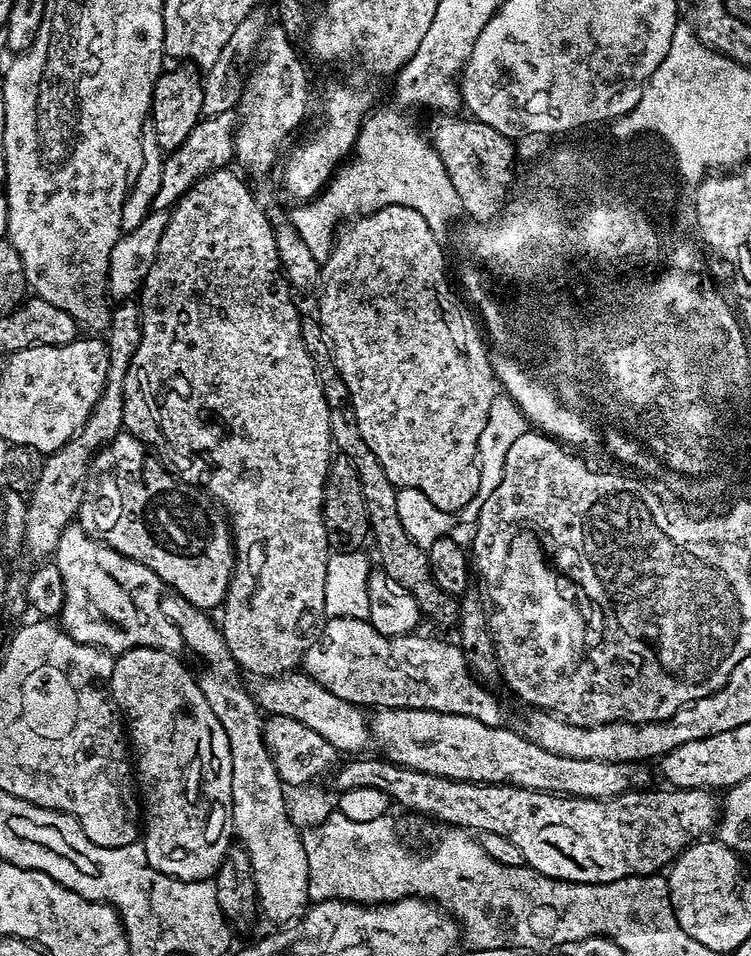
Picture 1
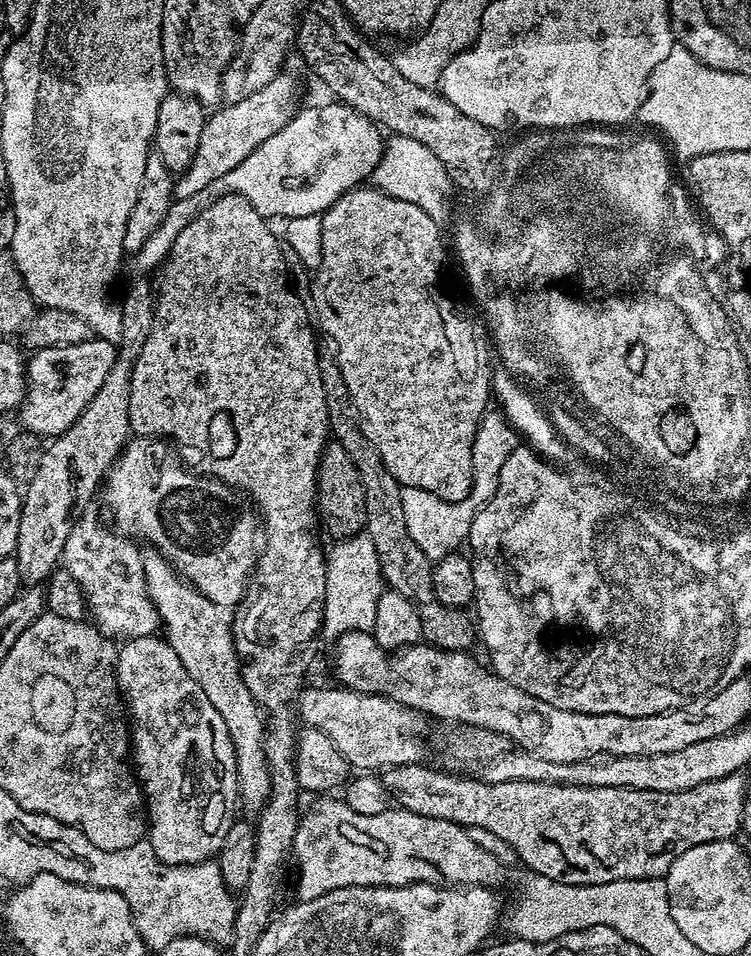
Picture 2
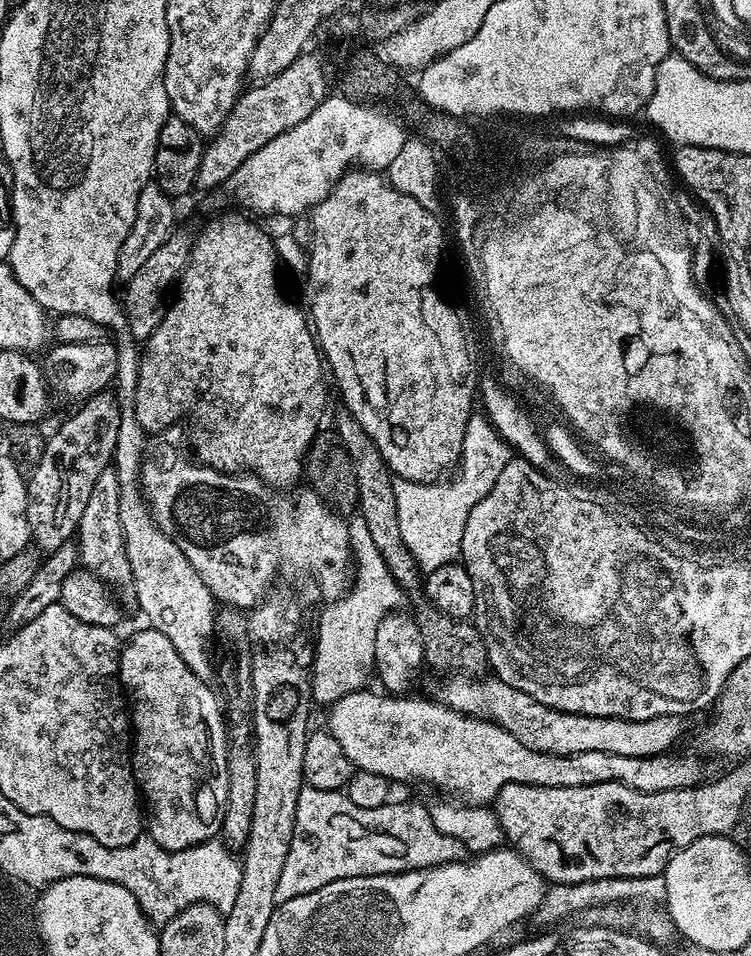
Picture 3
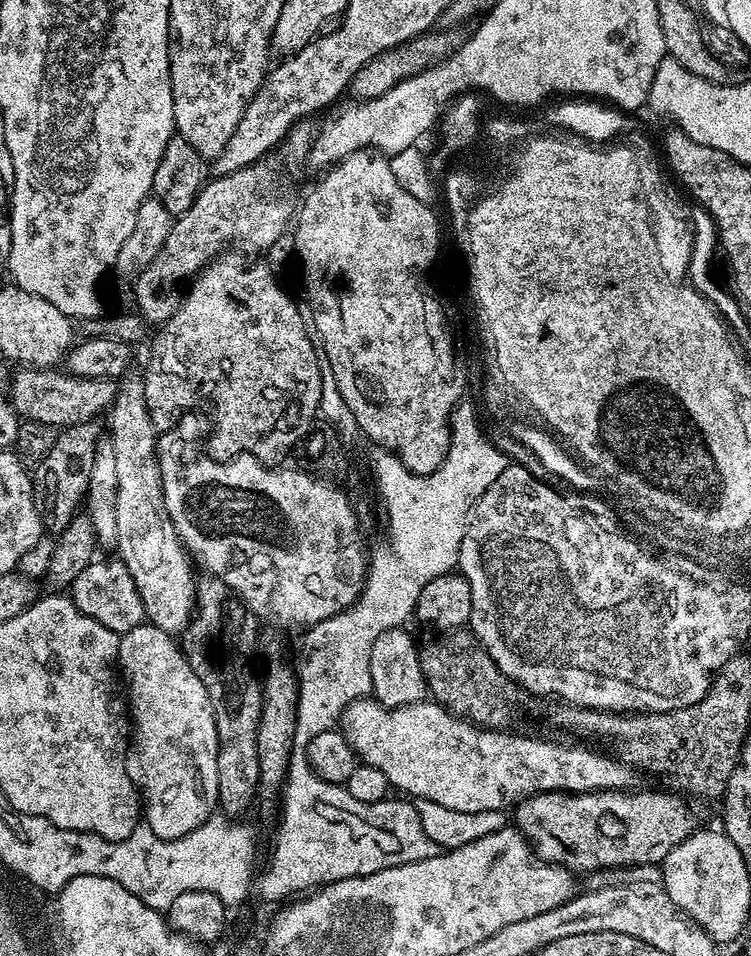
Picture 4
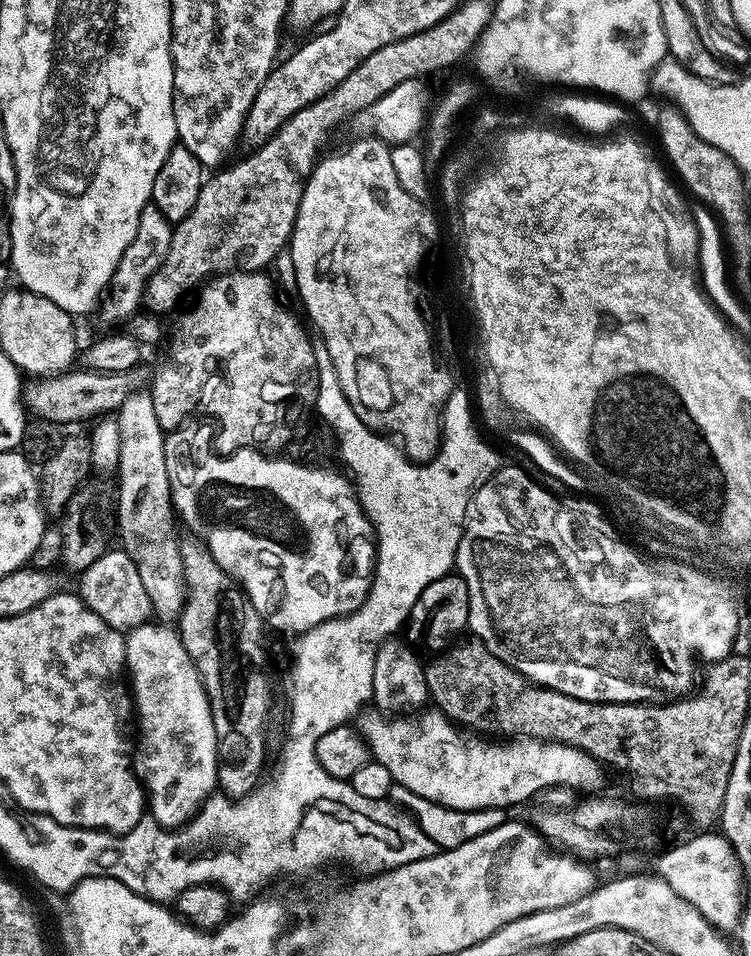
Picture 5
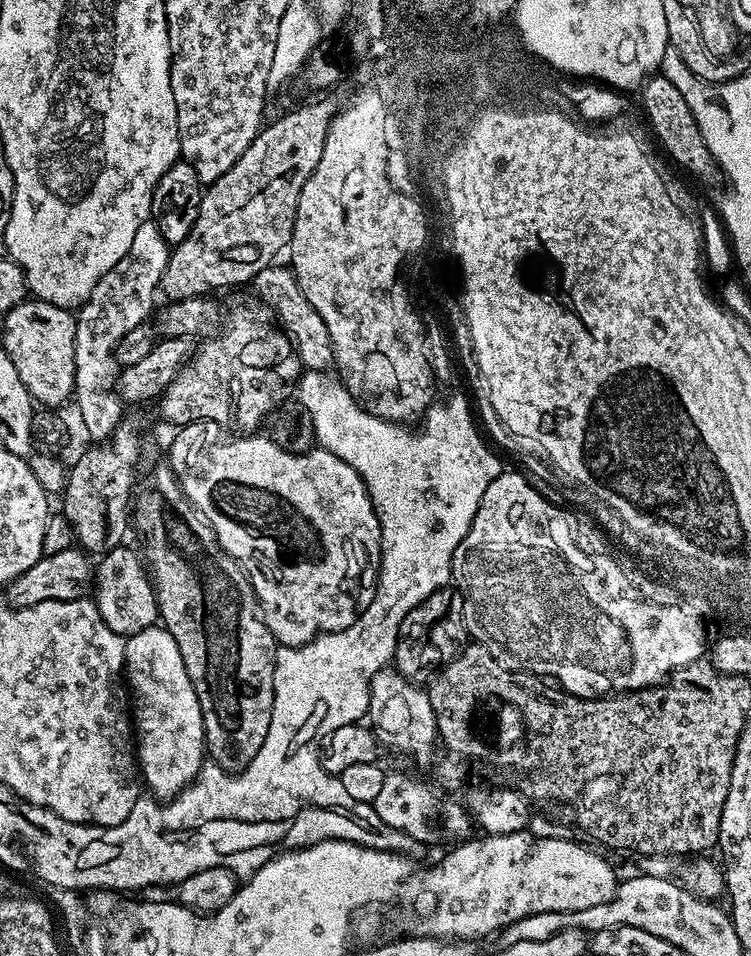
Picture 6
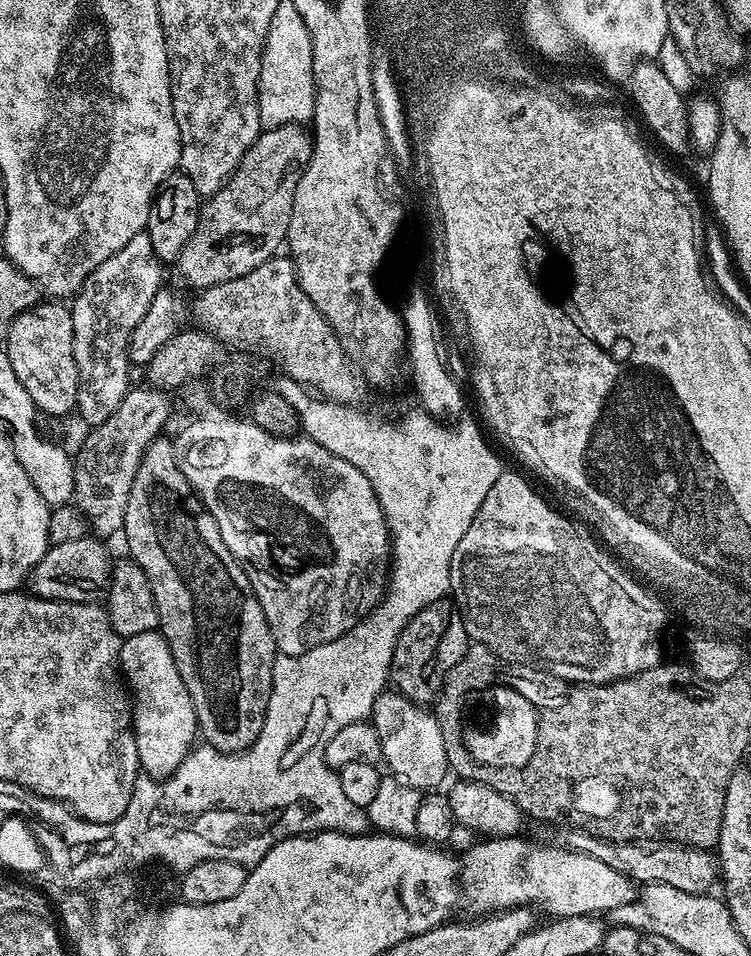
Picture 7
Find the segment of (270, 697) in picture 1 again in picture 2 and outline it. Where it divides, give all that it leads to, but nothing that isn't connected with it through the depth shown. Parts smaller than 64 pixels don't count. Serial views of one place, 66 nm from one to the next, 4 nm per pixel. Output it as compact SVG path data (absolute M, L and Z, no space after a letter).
M343 686L335 687L305 687L294 707L307 727L322 730L322 734L334 742L338 754L346 758L349 766L360 768L356 770L383 770L403 764L418 764L425 759L420 735L424 732L426 720L419 712L384 696L370 696Z

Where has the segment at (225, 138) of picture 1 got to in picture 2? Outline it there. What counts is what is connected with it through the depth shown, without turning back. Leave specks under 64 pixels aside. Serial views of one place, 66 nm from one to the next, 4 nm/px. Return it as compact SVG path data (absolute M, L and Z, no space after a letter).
M286 72L275 76L266 86L248 98L234 100L223 105L216 114L207 117L202 135L187 171L173 183L173 197L185 200L200 196L206 186L234 170L239 162L248 157L262 142L276 134L297 111L298 86Z

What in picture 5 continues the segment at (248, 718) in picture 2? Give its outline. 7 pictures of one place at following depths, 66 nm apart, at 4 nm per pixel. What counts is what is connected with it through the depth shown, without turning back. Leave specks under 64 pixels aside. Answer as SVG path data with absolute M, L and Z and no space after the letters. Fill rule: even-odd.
M151 391L135 392L122 402L115 413L118 432L121 434L120 493L114 496L114 528L122 549L134 560L139 577L146 586L153 613L161 621L177 619L184 604L184 579L170 480L167 478L165 451L166 429L154 414ZM173 520L173 521L172 521ZM176 523L176 524L175 524ZM160 615L160 616L159 616Z

